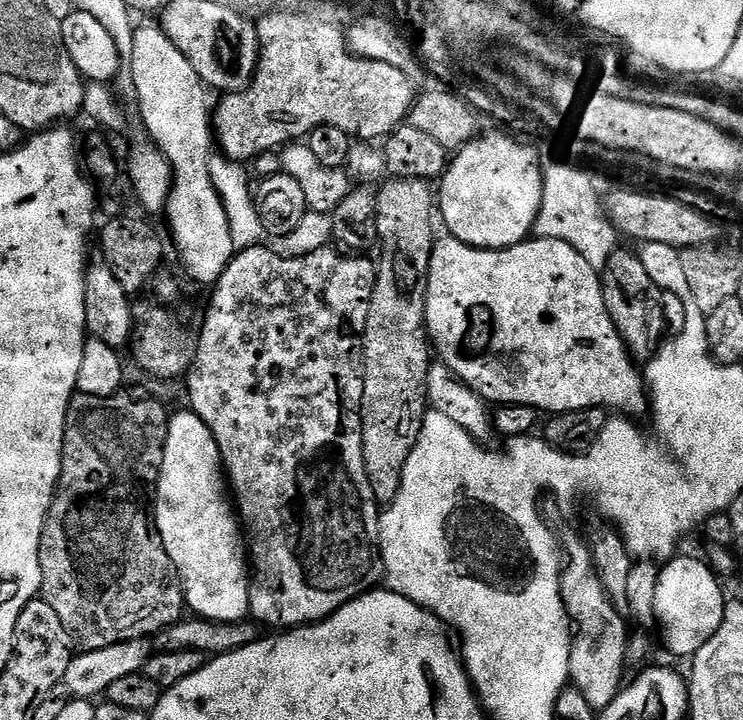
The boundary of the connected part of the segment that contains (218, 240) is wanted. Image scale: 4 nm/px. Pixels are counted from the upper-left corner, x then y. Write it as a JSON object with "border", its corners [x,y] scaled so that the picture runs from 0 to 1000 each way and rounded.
{"border":[[[215,36],[183,39],[175,93],[183,121],[180,139],[188,143],[188,167],[199,182],[198,193],[214,207],[231,233],[231,267],[227,269],[223,290],[226,311],[231,315],[231,333],[242,349],[244,364],[253,371],[254,386],[269,394],[280,394],[279,397],[289,396],[296,382],[312,365],[315,340],[307,299],[283,239],[283,219],[288,215],[288,150],[284,143],[280,146],[283,124],[266,103],[266,97],[256,92],[250,75],[245,75],[245,69],[240,69],[240,64],[229,58],[229,53]]]}

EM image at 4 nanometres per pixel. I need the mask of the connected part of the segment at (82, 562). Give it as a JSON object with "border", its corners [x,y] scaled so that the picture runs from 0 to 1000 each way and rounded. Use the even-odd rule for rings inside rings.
{"border":[[[102,547],[92,560],[92,578],[86,583],[86,624],[81,663],[75,671],[75,688],[70,692],[65,718],[59,722],[54,749],[54,790],[57,792],[54,828],[67,842],[73,842],[78,858],[83,858],[83,869],[89,869],[98,890],[113,903],[153,897],[171,889],[192,889],[203,885],[203,878],[214,881],[230,867],[238,867],[250,850],[248,810],[242,807],[242,793],[234,786],[229,769],[223,769],[223,758],[218,753],[210,729],[205,696],[209,675],[215,668],[215,649],[221,640],[221,615],[226,607],[229,572],[225,572],[210,556],[176,556],[167,549],[127,553]]]}

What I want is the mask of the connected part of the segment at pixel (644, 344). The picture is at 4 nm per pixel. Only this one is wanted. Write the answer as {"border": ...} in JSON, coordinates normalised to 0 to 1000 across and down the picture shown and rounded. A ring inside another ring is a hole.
{"border":[[[830,347],[810,374],[813,418],[821,442],[828,447],[832,464],[845,483],[845,492],[856,503],[871,503],[878,499],[895,476],[894,454],[899,444],[894,440],[895,407],[875,386],[869,369],[864,369],[855,349]]]}

